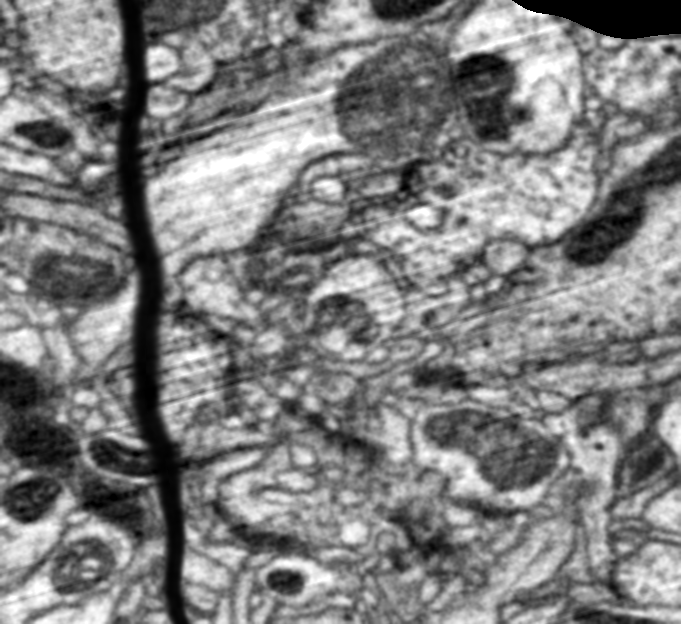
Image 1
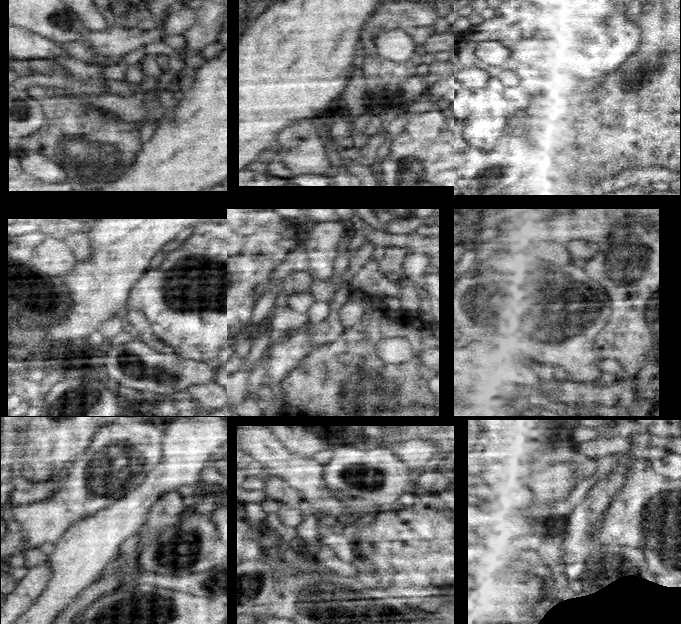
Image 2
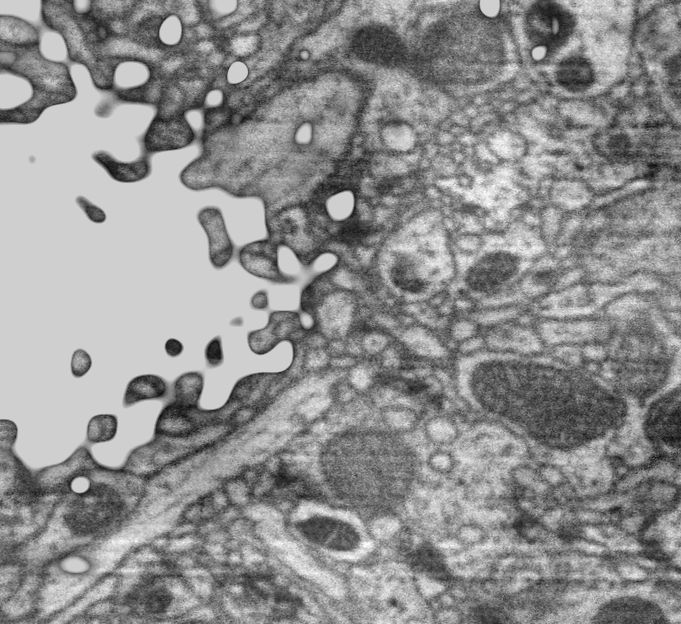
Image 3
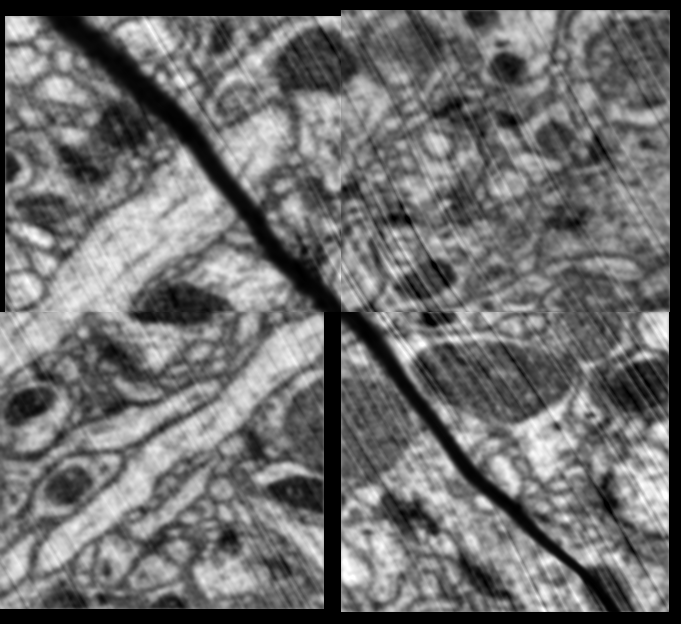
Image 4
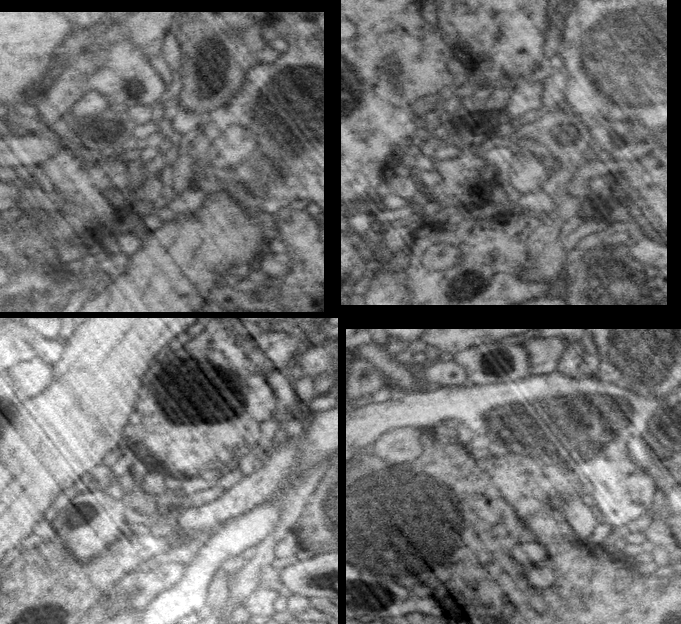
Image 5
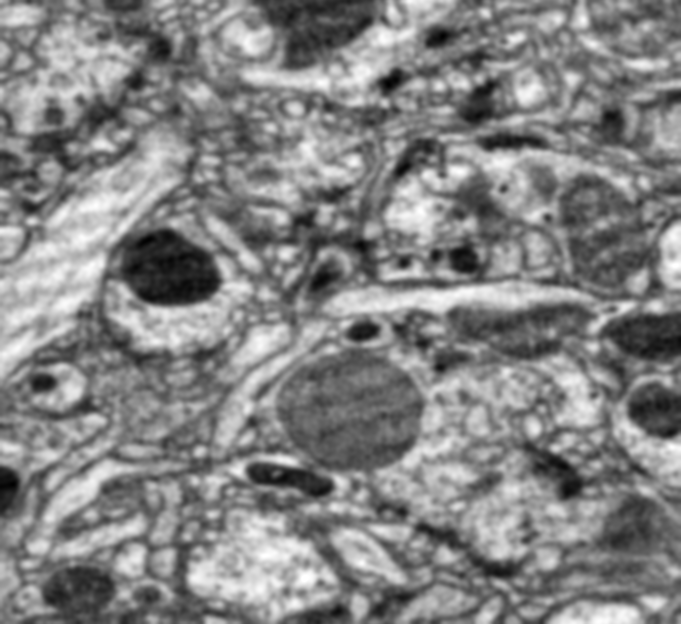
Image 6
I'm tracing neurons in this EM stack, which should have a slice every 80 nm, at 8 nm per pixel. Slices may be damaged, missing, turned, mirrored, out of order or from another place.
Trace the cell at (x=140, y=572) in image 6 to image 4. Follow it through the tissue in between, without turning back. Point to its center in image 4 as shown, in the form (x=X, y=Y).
(x=116, y=555)

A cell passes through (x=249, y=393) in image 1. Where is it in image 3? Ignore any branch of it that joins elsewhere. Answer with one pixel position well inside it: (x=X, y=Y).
(x=336, y=313)

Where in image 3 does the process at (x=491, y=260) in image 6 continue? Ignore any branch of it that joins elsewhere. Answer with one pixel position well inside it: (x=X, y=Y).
(x=553, y=332)

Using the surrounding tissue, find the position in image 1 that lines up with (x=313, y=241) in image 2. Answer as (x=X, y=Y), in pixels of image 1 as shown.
(x=248, y=359)

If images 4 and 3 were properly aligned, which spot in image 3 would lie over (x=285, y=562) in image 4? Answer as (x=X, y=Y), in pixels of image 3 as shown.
(x=303, y=599)

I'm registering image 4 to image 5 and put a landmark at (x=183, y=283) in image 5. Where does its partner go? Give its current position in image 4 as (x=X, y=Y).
(x=209, y=198)

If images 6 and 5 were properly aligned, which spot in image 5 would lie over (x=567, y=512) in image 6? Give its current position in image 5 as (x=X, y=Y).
(x=623, y=602)

